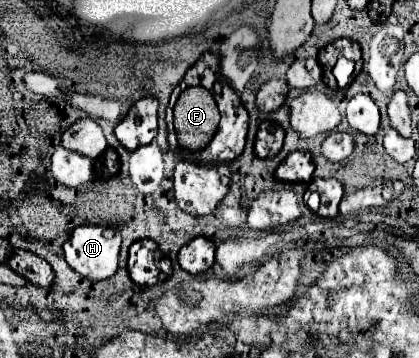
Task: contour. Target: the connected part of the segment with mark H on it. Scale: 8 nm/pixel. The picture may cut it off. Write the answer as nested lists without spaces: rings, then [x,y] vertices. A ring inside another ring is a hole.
[[[79,226],[63,244],[67,264],[91,282],[107,280],[117,272],[121,234],[107,226]]]

